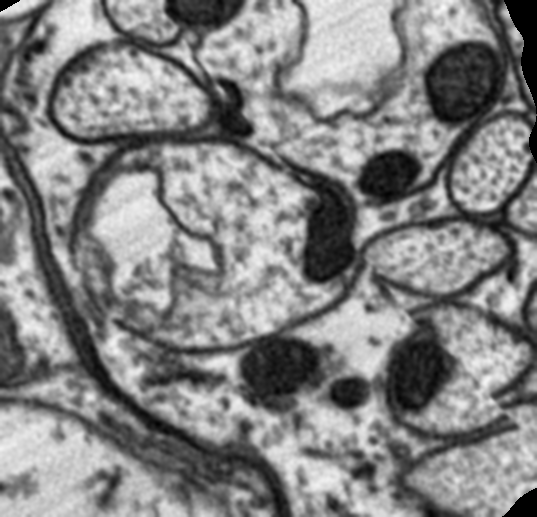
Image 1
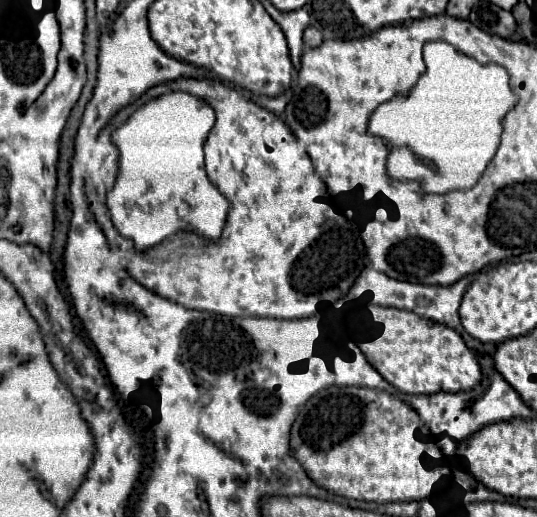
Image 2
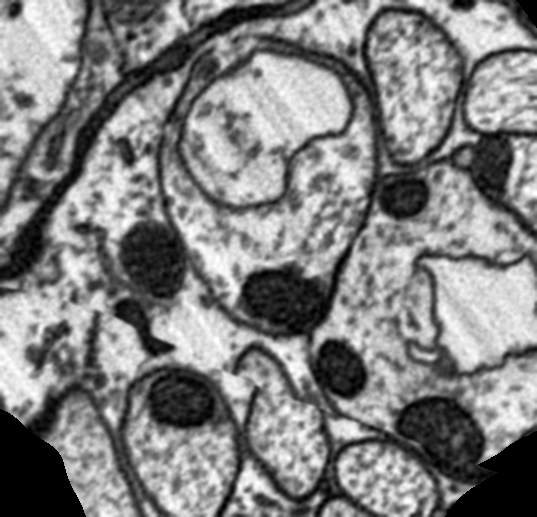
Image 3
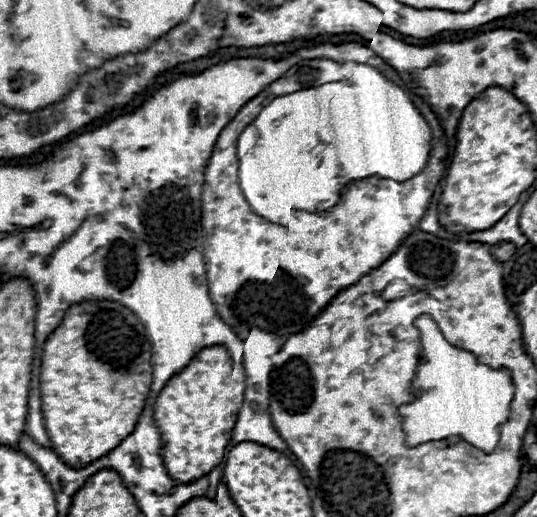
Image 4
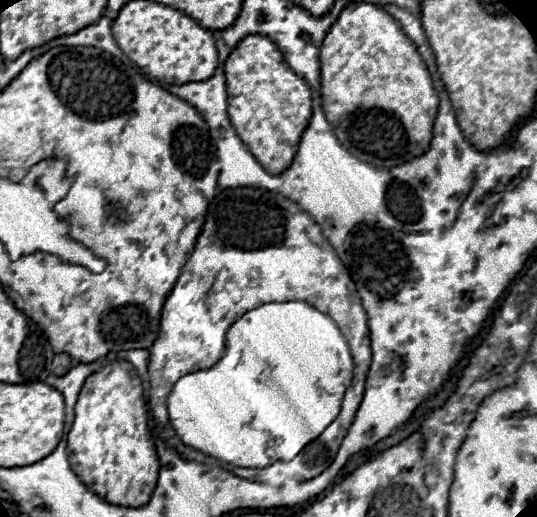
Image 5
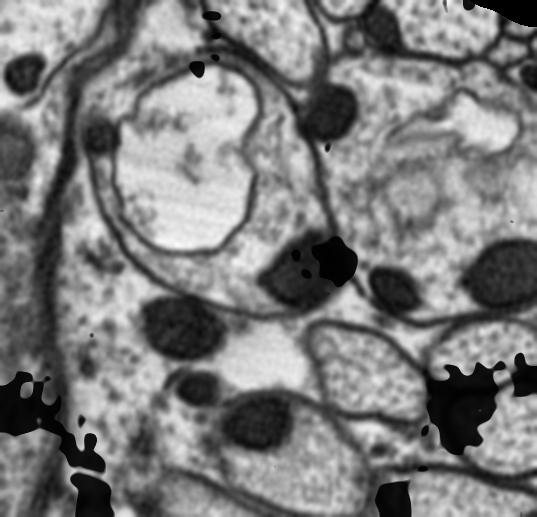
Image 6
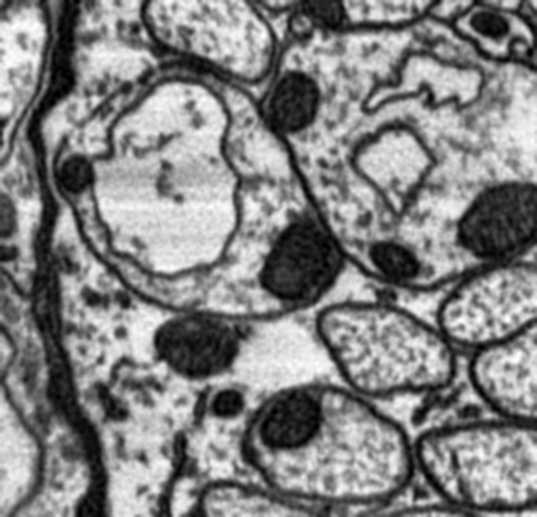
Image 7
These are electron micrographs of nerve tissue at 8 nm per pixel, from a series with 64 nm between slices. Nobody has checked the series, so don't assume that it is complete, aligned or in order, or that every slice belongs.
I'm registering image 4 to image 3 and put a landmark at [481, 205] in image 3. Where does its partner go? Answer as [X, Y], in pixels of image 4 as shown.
[495, 305]

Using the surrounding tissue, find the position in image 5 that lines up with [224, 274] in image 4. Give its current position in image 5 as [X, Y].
[302, 234]

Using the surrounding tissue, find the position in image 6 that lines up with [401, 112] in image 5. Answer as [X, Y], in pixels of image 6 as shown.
[264, 456]

